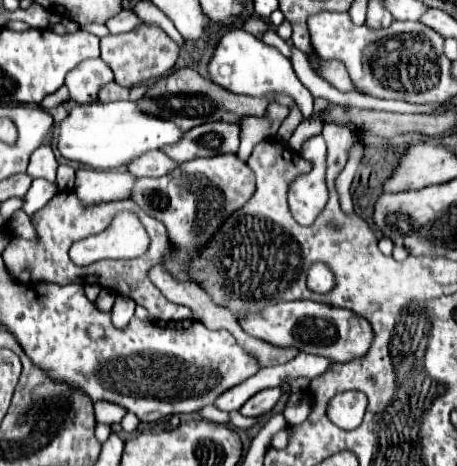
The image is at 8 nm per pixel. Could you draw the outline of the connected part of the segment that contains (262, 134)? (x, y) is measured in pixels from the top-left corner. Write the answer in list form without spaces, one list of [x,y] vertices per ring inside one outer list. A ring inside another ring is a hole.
[[[270,104],[266,108],[264,116],[244,116],[238,124],[240,124],[240,146],[238,148],[238,156],[248,160],[250,152],[254,146],[266,138],[272,140],[282,124],[282,120],[286,118],[288,108],[278,106],[278,104]]]

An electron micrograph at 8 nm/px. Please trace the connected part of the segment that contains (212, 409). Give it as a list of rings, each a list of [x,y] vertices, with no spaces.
[[[202,406],[202,408],[198,410],[198,416],[204,418],[204,420],[210,420],[210,422],[230,424],[230,422],[228,422],[228,414],[226,414],[226,412],[220,412],[216,406]]]

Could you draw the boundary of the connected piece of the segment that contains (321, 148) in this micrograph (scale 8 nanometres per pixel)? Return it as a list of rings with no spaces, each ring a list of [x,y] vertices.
[[[318,134],[318,136],[312,136],[308,138],[304,144],[302,144],[302,150],[300,154],[310,160],[314,164],[314,168],[324,168],[324,162],[326,162],[326,144],[324,144],[324,138]]]

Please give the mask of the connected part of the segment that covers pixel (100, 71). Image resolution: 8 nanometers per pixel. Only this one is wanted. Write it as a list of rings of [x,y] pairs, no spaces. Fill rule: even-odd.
[[[102,58],[80,62],[68,76],[66,86],[70,90],[70,98],[76,102],[94,102],[98,98],[100,86],[114,80],[112,70],[102,62]]]

